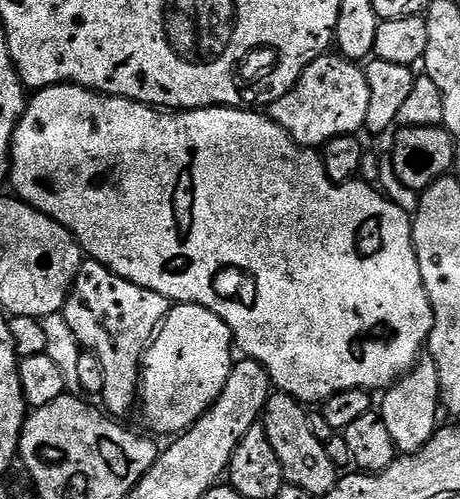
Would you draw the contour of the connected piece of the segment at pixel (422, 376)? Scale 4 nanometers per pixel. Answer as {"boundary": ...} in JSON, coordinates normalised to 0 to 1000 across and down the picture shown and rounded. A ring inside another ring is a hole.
{"boundary":[[[924,715],[880,758],[863,762],[826,794],[828,842],[833,852],[841,852],[841,868],[850,868],[850,884],[870,910],[900,912],[904,904],[915,904],[920,892],[928,892],[928,884],[937,884],[937,876],[954,860],[950,824],[954,828],[961,814],[957,784],[954,739],[941,719]]]}

